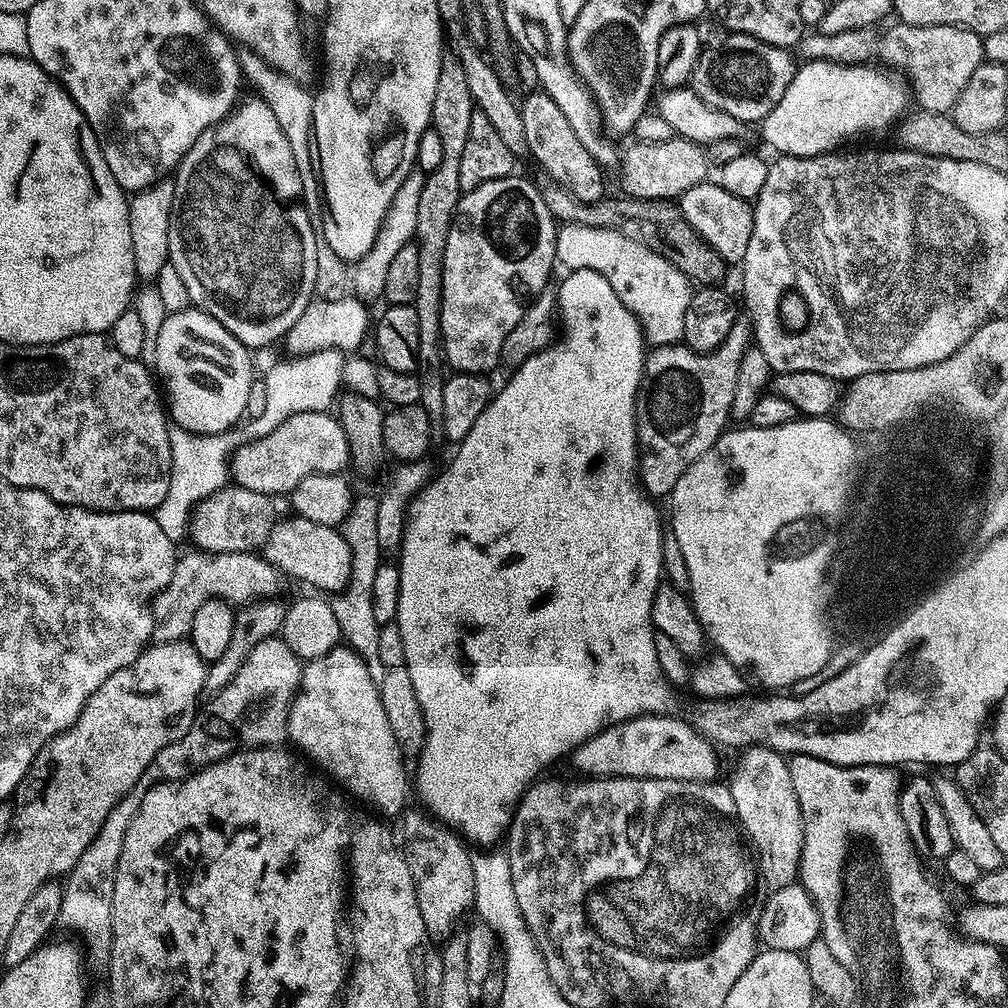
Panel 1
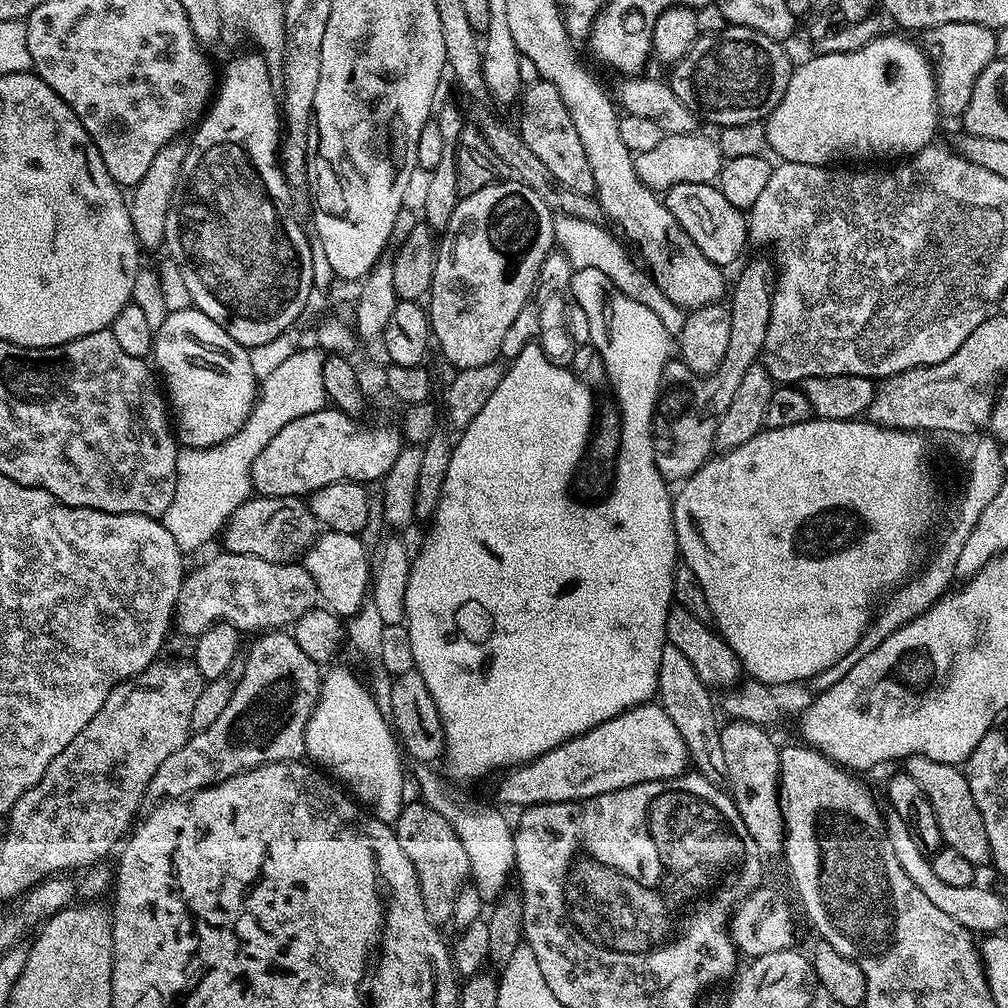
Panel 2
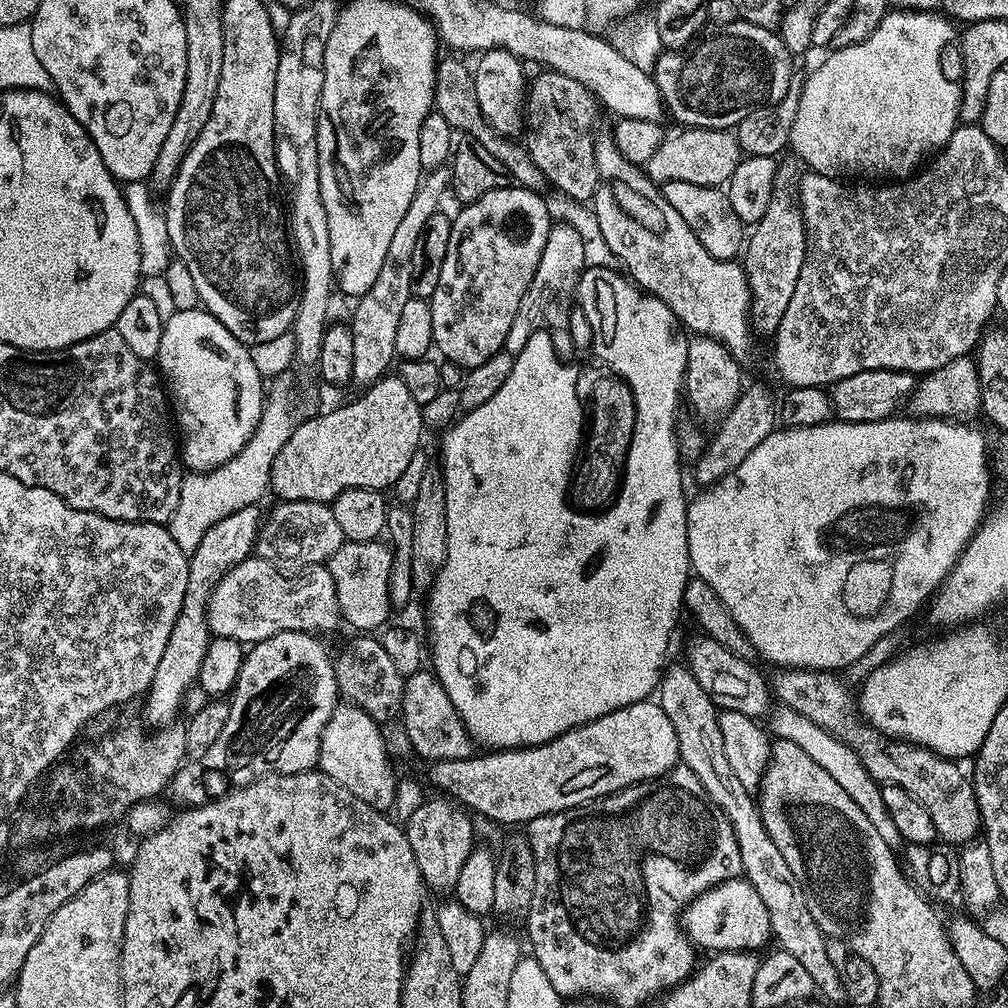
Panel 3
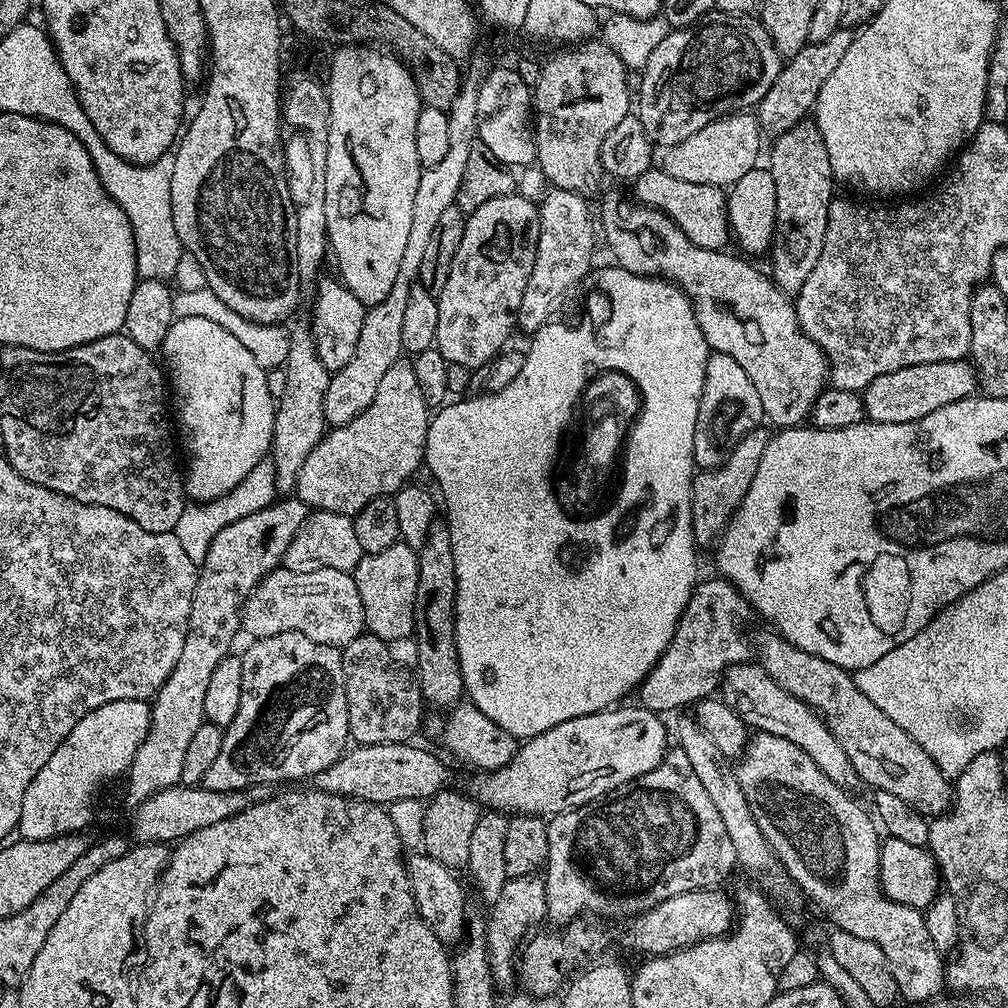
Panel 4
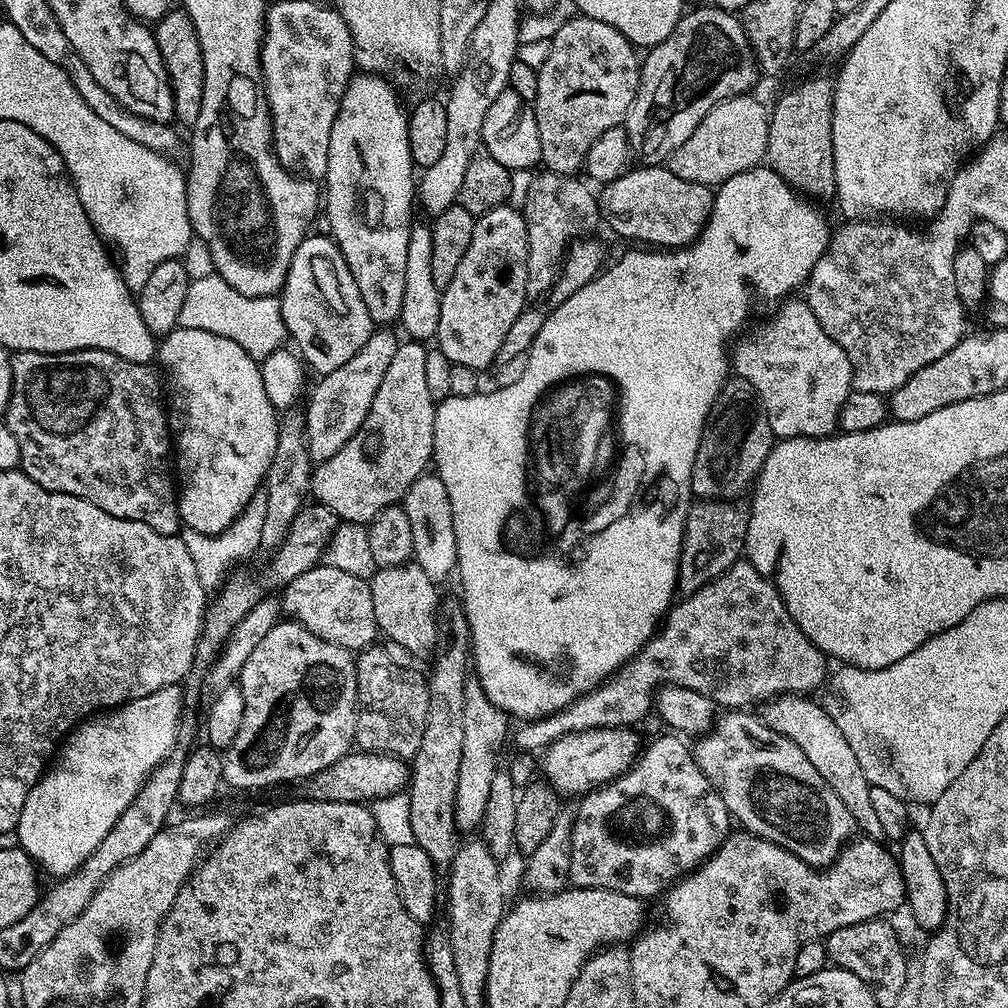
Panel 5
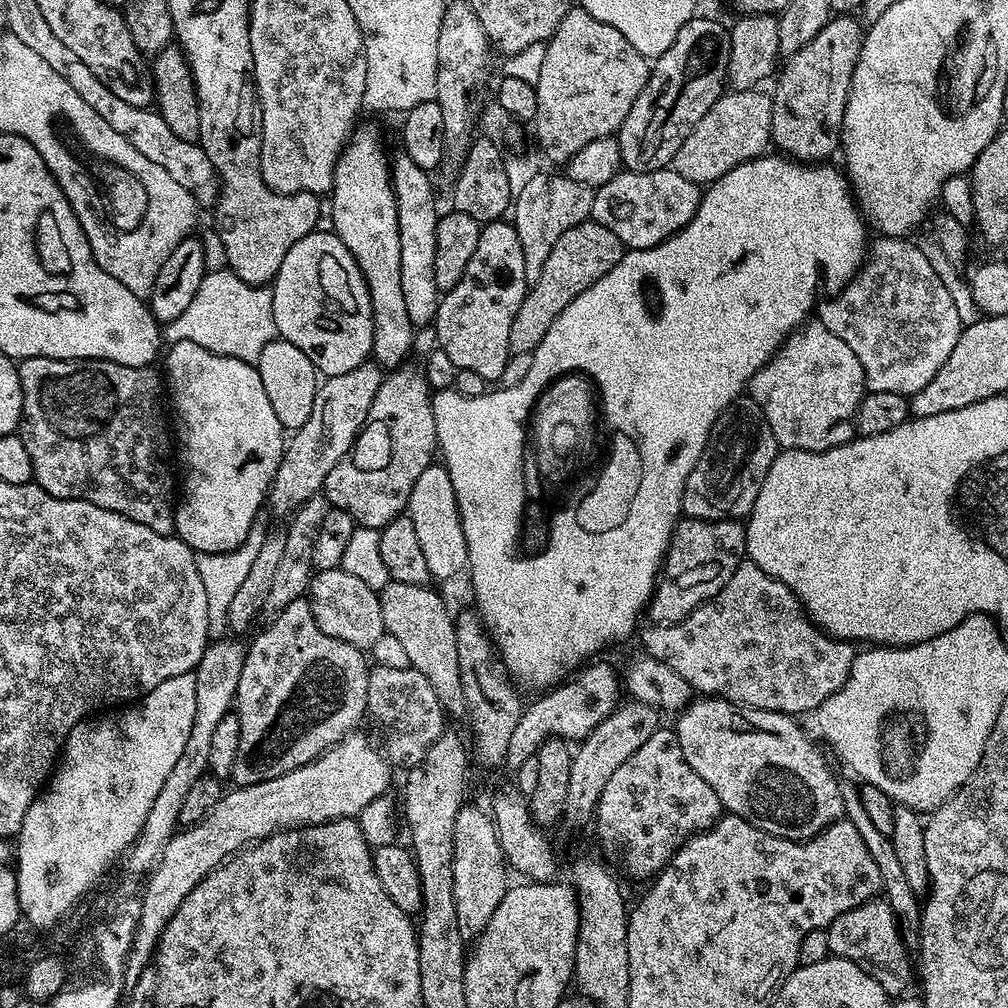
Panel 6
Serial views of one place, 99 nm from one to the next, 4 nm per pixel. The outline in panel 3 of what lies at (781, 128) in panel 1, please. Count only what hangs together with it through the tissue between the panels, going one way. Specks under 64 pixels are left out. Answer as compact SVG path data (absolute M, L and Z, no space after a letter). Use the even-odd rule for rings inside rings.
M892 10L882 18L870 38L854 46L829 51L829 56L802 84L797 117L788 136L790 148L797 152L795 155L805 165L810 164L816 174L857 172L860 178L913 175L924 155L927 157L948 143L962 116L961 85L947 80L940 65L940 55L952 40L952 24L948 20L951 19L939 11Z

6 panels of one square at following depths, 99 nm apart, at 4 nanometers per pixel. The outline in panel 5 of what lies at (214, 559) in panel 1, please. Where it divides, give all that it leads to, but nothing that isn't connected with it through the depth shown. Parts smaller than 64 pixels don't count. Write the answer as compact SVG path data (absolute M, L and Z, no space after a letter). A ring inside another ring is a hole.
M317 566L284 585L282 608L291 619L309 628L318 638L349 650L363 650L378 636L374 598L370 598L368 586L369 581L354 578L354 574L346 570Z

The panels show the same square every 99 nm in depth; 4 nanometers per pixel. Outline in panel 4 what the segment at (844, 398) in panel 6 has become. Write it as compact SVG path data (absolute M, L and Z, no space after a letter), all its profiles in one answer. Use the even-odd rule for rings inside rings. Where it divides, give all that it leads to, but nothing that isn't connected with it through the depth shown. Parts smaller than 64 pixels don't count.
M608 192L600 204L598 224L602 229L603 243L604 240L608 243L608 248L616 259L613 261L627 272L654 276L681 288L692 304L692 315L695 316L709 349L712 352L730 354L730 358L734 358L734 362L738 362L738 366L746 370L750 382L754 382L760 408L768 415L767 423L776 424L777 429L803 425L811 417L814 402L826 387L826 368L812 339L800 330L795 303L765 273L763 276L754 265L747 264L743 255L731 256L728 250L706 250L702 246L694 246L694 242L690 242L690 238L682 234L680 227L667 213L633 203L627 204L618 193Z

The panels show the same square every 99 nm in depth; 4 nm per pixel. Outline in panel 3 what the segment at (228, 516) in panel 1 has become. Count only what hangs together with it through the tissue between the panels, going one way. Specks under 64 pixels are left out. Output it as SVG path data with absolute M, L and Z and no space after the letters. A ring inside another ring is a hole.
M286 500L277 503L272 513L267 513L266 519L260 525L260 534L256 538L255 555L261 560L275 562L277 565L289 564L289 569L300 570L305 566L323 565L330 557L345 544L342 526L338 526L331 507L328 504L319 504L313 500Z

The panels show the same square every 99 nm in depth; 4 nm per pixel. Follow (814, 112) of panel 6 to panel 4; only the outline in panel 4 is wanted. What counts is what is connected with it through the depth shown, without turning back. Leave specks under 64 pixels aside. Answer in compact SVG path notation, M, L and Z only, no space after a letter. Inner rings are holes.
M811 119L798 121L771 142L772 157L766 161L766 167L774 178L776 227L770 245L770 278L789 298L795 298L806 278L810 278L810 270L818 266L818 258L822 258L828 206L834 199L834 177L830 158L826 154L826 144L822 142L820 131Z

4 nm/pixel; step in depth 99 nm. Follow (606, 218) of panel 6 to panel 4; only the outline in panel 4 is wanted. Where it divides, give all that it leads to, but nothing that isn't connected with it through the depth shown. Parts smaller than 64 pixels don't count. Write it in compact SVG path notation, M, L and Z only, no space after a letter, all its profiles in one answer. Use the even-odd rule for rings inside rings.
M653 166L643 172L634 181L636 197L641 203L664 211L680 227L682 234L694 242L694 246L702 246L706 250L720 250L730 240L728 223L728 197L725 189L706 186L698 182L681 182L678 178L670 178L663 167Z

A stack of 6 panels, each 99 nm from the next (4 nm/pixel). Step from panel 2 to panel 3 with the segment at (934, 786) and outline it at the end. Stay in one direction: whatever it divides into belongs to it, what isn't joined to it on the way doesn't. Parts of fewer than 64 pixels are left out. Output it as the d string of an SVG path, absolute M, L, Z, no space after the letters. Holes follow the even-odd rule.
M786 668L775 669L773 676L770 676L770 690L775 699L782 704L798 710L806 718L810 718L816 725L831 733L835 738L840 739L849 749L859 756L864 768L873 779L880 785L893 784L902 786L921 806L930 814L930 822L934 822L937 837L948 844L968 844L975 838L976 832L981 831L980 812L976 808L976 792L972 788L972 781L959 768L957 761L952 758L945 758L932 752L928 748L922 748L918 744L910 744L903 740L894 740L880 735L874 729L868 727L863 719L860 719L855 699L847 690L849 687L833 671L827 669L801 669Z

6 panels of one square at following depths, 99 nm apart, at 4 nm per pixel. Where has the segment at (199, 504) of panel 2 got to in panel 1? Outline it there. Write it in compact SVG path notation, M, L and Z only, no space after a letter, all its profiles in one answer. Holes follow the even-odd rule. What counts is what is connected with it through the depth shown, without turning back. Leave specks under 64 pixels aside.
M243 422L235 428L228 428L213 436L203 436L197 432L187 432L185 428L169 427L170 454L172 455L172 473L170 474L170 488L166 496L156 509L154 515L158 526L166 538L173 542L185 539L186 531L190 526L190 513L200 501L207 496L213 496L220 488L225 487L230 480L230 457L232 453L243 444L251 440L250 430L246 430Z

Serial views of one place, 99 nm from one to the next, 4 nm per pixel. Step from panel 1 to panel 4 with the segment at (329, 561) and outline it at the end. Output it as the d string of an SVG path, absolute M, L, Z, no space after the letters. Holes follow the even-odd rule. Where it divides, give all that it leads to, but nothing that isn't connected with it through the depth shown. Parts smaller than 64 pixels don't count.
M397 542L381 552L365 554L358 562L358 566L351 571L358 588L358 598L364 607L364 623L367 631L378 637L379 640L387 642L394 638L406 638L413 635L418 615L416 611L416 594L418 592L416 554L417 549L412 548L409 544Z

